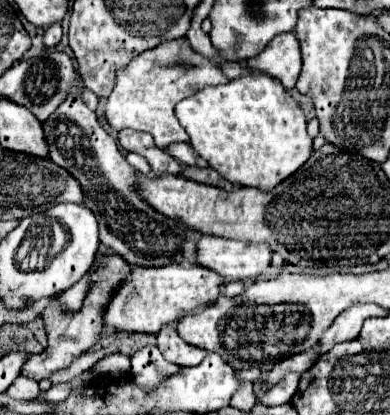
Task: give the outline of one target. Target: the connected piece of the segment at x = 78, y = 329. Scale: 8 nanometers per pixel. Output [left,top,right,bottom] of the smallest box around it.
[22,248,130,380]

